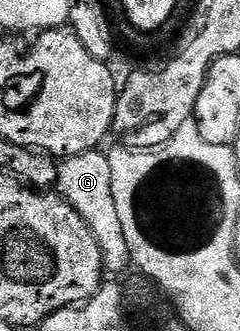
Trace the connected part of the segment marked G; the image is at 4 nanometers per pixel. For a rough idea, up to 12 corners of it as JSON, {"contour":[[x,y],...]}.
{"contour":[[107,152],[66,157],[57,192],[101,246],[108,273],[130,269]]}

